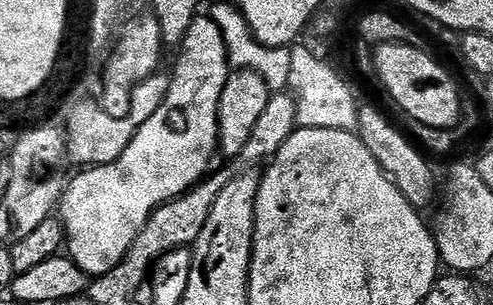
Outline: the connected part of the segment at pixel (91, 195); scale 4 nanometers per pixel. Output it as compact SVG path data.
M196 16L190 22L180 49L174 70L170 74L168 96L164 104L156 108L156 116L148 120L134 133L134 139L112 164L83 169L74 179L69 179L60 203L60 217L66 228L68 257L88 276L111 272L124 260L132 248L134 239L159 206L185 194L200 182L211 169L213 154L218 144L218 116L220 94L231 72L228 52L224 44L224 32L208 16Z

